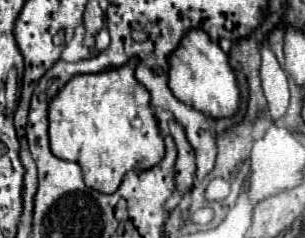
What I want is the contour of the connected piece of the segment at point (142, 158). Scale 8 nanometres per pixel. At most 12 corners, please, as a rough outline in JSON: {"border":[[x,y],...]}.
{"border":[[137,57],[49,103],[53,155],[115,193],[165,143]]}

